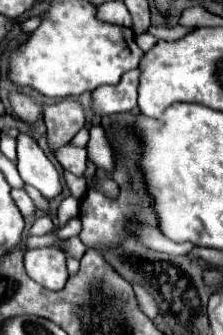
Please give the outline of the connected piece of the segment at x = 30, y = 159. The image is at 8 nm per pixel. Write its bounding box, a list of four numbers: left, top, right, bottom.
[17,135,63,199]

